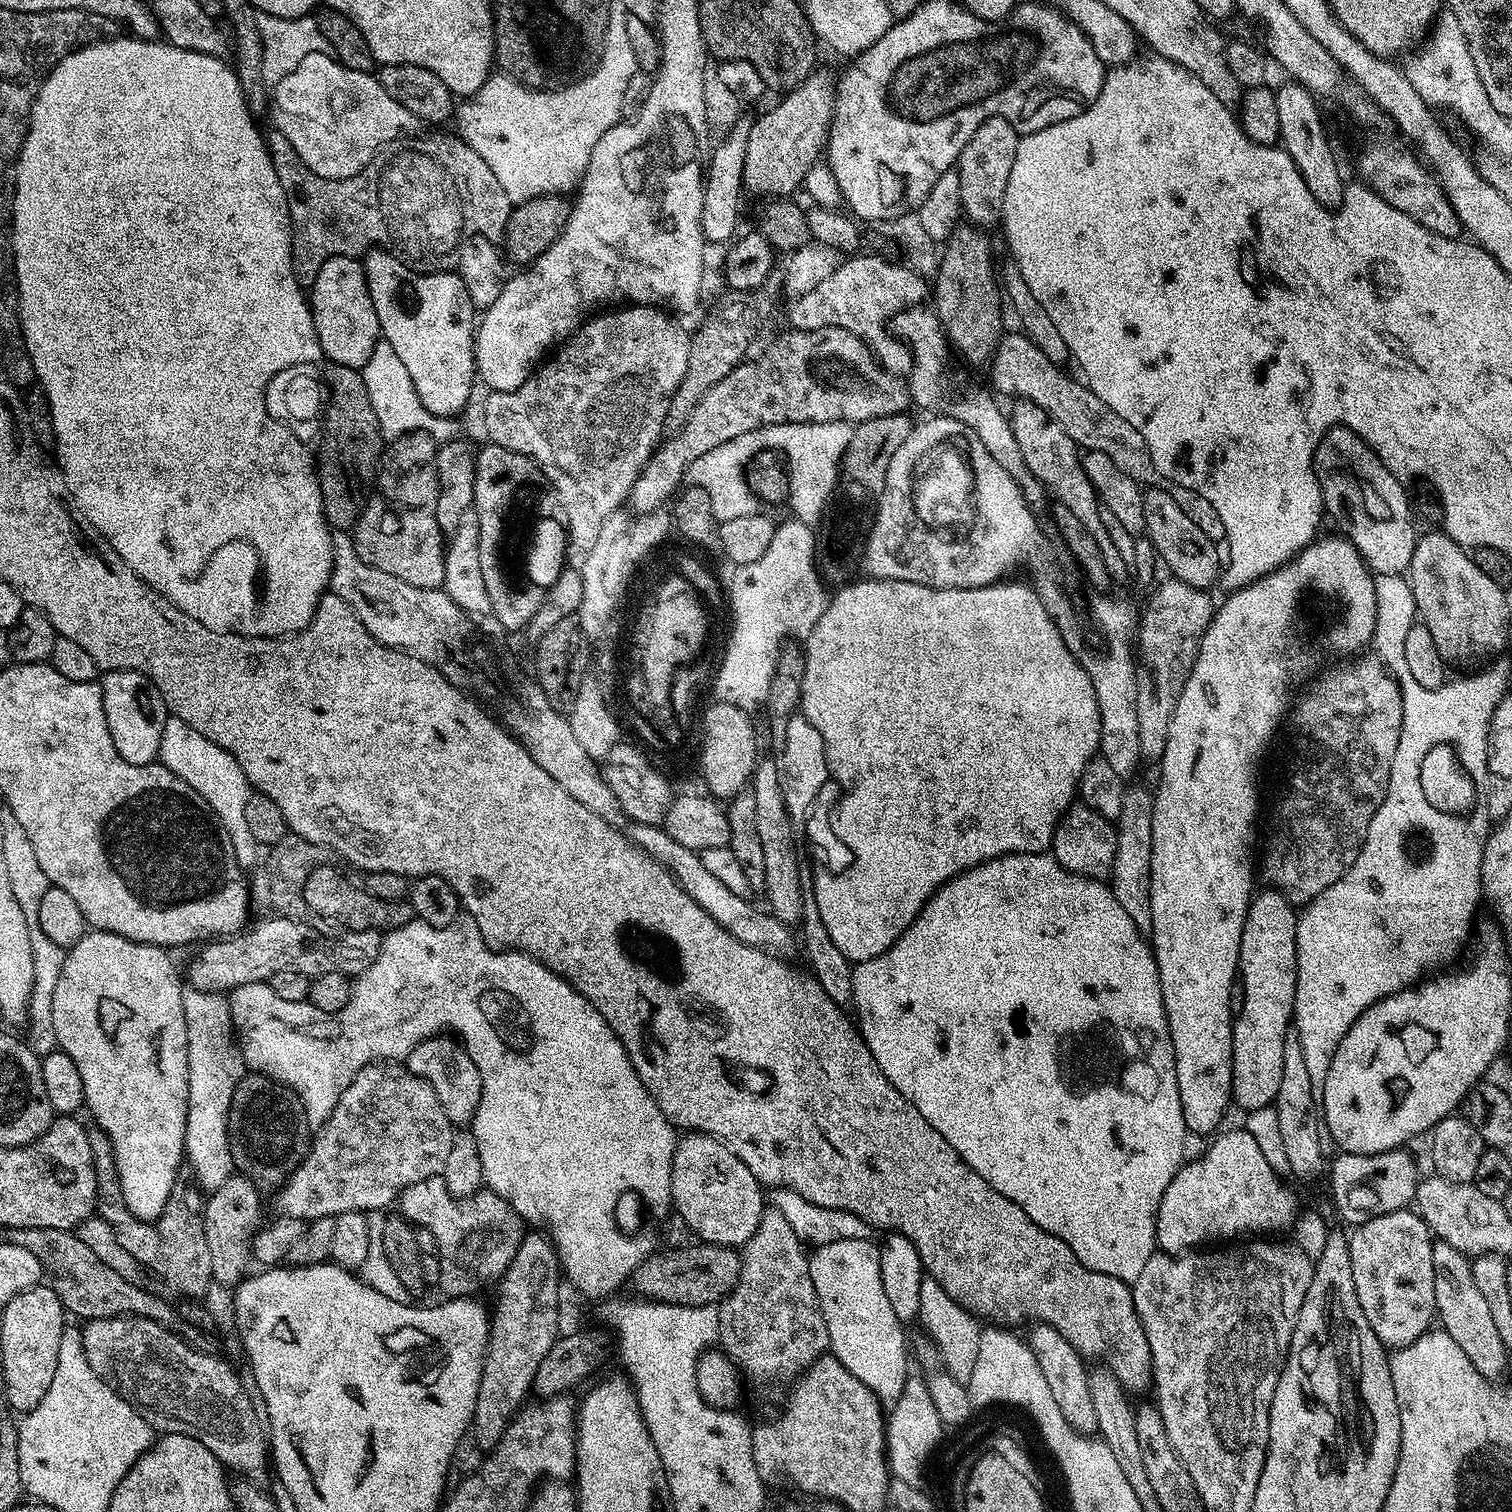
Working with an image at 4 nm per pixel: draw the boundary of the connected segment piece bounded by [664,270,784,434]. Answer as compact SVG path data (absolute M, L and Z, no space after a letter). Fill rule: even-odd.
M773 270L762 282L762 286L752 288L748 292L733 295L700 329L691 333L688 341L688 361L686 374L682 374L682 382L678 382L678 390L668 400L668 413L664 419L664 427L669 433L675 434L690 418L694 406L708 391L730 370L743 364L749 355L748 347L756 340L756 335L764 328L764 323L772 316L772 307L782 299L784 291L784 273Z

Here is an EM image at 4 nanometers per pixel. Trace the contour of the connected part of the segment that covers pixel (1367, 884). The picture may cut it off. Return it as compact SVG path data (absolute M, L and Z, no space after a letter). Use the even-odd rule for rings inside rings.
M1380 574L1376 576L1376 601L1378 602L1378 614L1376 615L1376 635L1374 637L1375 653L1387 665L1389 672L1395 676L1400 684L1402 694L1402 730L1398 738L1398 750L1394 750L1394 762L1390 766L1390 789L1393 796L1402 794L1404 800L1412 800L1412 804L1400 804L1400 820L1404 820L1404 828L1396 828L1396 804L1392 804L1392 797L1384 797L1382 806L1374 814L1370 826L1366 830L1366 838L1358 858L1352 864L1351 870L1334 886L1326 886L1322 894L1318 894L1307 904L1303 905L1302 911L1296 917L1296 993L1294 994L1294 1010L1292 1019L1294 1027L1301 1039L1303 1061L1306 1062L1307 1073L1310 1082L1316 1090L1323 1088L1326 1082L1326 1073L1330 1071L1330 1062L1334 1058L1334 1050L1338 1050L1338 1042L1346 1038L1346 1030L1354 1026L1354 1022L1374 1002L1385 1000L1387 996L1392 996L1395 992L1400 992L1403 988L1413 987L1417 982L1425 979L1426 974L1435 973L1443 969L1460 952L1460 947L1468 940L1468 935L1472 932L1472 923L1476 920L1476 911L1482 905L1482 889L1480 887L1480 872L1476 864L1482 864L1482 854L1488 841L1490 831L1490 817L1487 810L1487 740L1489 734L1489 724L1494 717L1495 707L1501 699L1509 695L1507 688L1508 680L1504 677L1504 672L1500 668L1488 668L1485 672L1480 672L1477 676L1468 676L1465 680L1449 679L1440 688L1427 689L1426 686L1418 686L1418 681L1414 679L1414 674L1410 674L1410 662L1406 662L1406 640L1410 635L1410 630L1418 622L1415 596L1412 593L1409 581L1400 574ZM1424 808L1436 808L1436 816L1452 816L1452 824L1468 824L1468 840L1476 840L1476 856L1456 856L1456 848L1464 844L1464 836L1424 836ZM1444 848L1452 848L1452 856L1436 856L1436 852Z

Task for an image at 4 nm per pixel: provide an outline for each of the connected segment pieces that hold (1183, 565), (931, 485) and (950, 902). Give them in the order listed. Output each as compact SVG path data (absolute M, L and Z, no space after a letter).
M1163 487L1148 488L1144 493L1144 527L1146 536L1152 541L1156 555L1169 568L1171 575L1177 580L1186 582L1195 588L1211 589L1211 584L1217 583L1222 572L1218 562L1217 541L1211 540L1178 506L1178 502Z
M964 430L956 434L946 434L942 440L934 442L930 448L921 450L918 454L922 462L922 470L918 470L918 486L916 494L910 494L906 488L906 494L902 502L906 504L906 498L911 498L914 502L914 523L922 526L922 534L952 534L954 540L964 542L966 532L974 532L978 526L978 516L980 516L980 490L978 490L978 472L974 466L974 454L972 454L972 444L966 438Z
M1015 852L987 860L973 868L967 868L965 872L958 874L954 879L941 886L929 898L927 904L914 918L912 925L897 938L894 946L890 946L890 950L878 954L878 958L861 960L853 967L852 1004L854 1009L856 1008L854 1016L858 1021L860 1036L872 1052L874 1062L878 1062L880 1072L886 1074L886 1078L896 1087L898 1094L902 1094L902 1098L910 1101L918 1110L918 1114L922 1114L922 1118L926 1118L926 1122L930 1122L930 1126L934 1126L934 1130L938 1130L938 1134L942 1134L942 1138L946 1138L946 1142L950 1142L950 1146L954 1146L954 1150L962 1158L962 1162L966 1162L966 1166L970 1166L970 1170L974 1170L974 1174L978 1174L978 1178L990 1182L990 1186L999 1188L1003 1196L1010 1198L1010 1202L1022 1206L1022 1210L1026 1210L1026 1218L1030 1218L1030 1222L1034 1222L1034 1226L1042 1226L1042 1230L1054 1234L1054 1238L1062 1238L1062 1242L1066 1242L1066 1246L1070 1246L1070 1250L1074 1250L1074 1254L1082 1266L1102 1274L1127 1278L1129 1281L1136 1280L1138 1274L1142 1274L1142 1266L1146 1266L1146 1262L1150 1262L1153 1252L1157 1251L1158 1248L1156 1215L1158 1214L1158 1206L1162 1202L1162 1194L1166 1194L1166 1186L1170 1186L1170 1182L1182 1162L1172 1162L1174 1157L1178 1155L1178 1149L1176 1149L1178 1141L1172 1136L1172 1128L1156 1128L1156 1056L1164 1056L1164 1032L1168 1029L1168 1019L1162 1002L1162 986L1158 978L1156 955L1152 953L1151 943L1146 939L1145 933L1136 927L1130 914L1126 914L1126 910L1122 910L1118 898L1104 880L1092 880L1088 876L1067 872L1057 862L1055 856L1042 852Z

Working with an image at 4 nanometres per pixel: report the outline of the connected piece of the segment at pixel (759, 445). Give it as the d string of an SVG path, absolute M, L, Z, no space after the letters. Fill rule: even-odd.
M759 430L747 432L738 438L730 438L730 442L722 442L722 446L714 446L714 450L706 450L706 454L702 454L689 466L686 473L687 479L695 487L704 488L706 494L710 494L710 506L714 506L717 521L723 522L730 518L738 518L742 514L761 511L761 501L748 485L746 469L760 451L769 449L772 440L780 440L780 432L760 432Z

